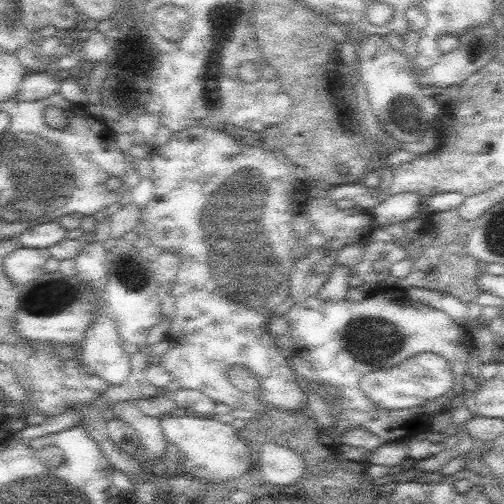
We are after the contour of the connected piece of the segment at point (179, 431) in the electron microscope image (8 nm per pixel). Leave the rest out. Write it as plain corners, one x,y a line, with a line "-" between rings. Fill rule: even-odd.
174,413
160,417
163,434
188,457
184,473
206,483
224,483
252,469
248,440
239,436
233,424
222,424
216,417
198,417
191,413

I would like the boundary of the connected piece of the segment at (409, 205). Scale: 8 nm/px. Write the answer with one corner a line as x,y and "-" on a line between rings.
401,193
384,199
372,209
376,228
386,230
390,224
410,220
418,212
421,201
418,193

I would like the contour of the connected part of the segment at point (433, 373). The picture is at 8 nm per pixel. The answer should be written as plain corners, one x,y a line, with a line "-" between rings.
433,352
416,354
407,358
399,366
389,370
376,370
367,373
360,382
363,394
378,407
388,412
414,410
448,394
453,390
455,377
450,363
441,355

